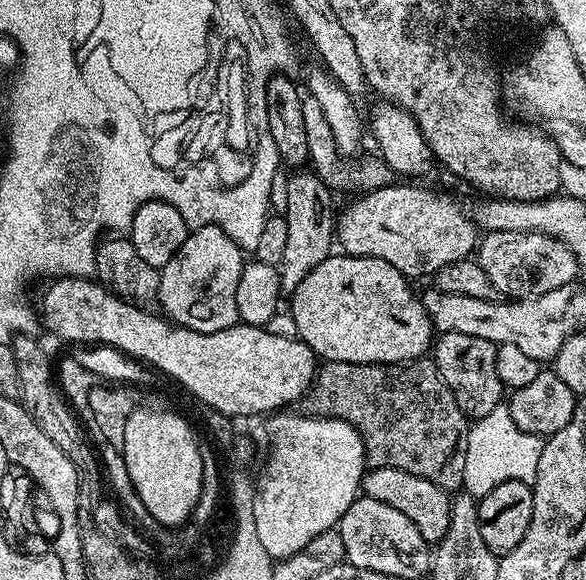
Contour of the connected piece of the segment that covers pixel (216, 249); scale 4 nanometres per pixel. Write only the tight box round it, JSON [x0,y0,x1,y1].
[157,224,243,332]

